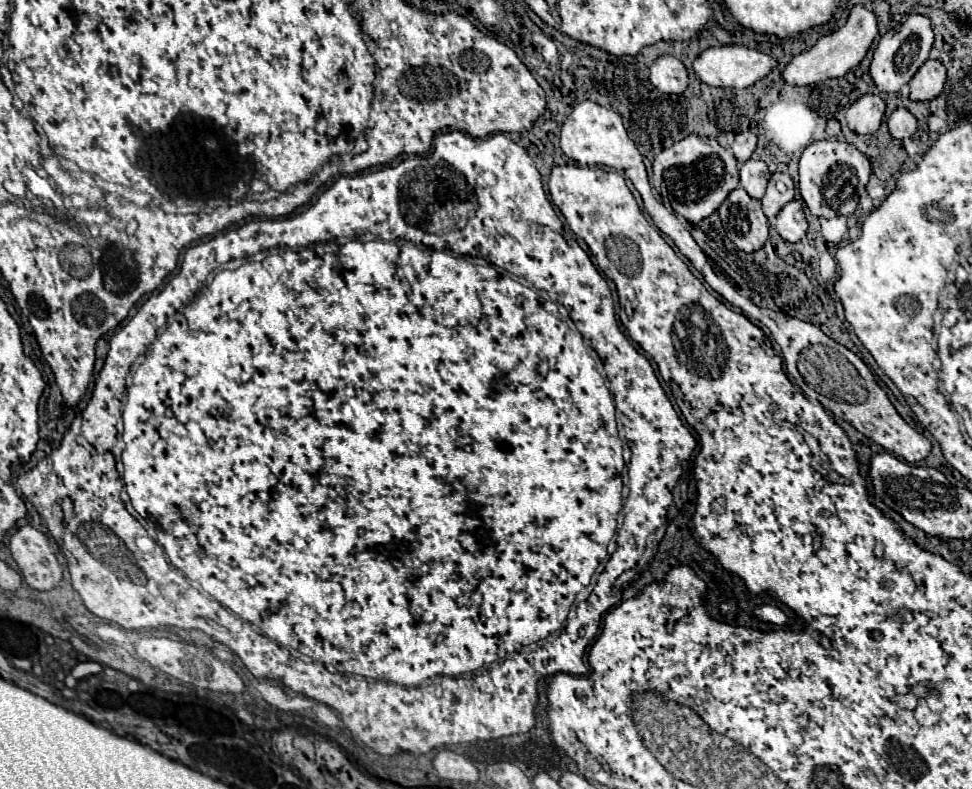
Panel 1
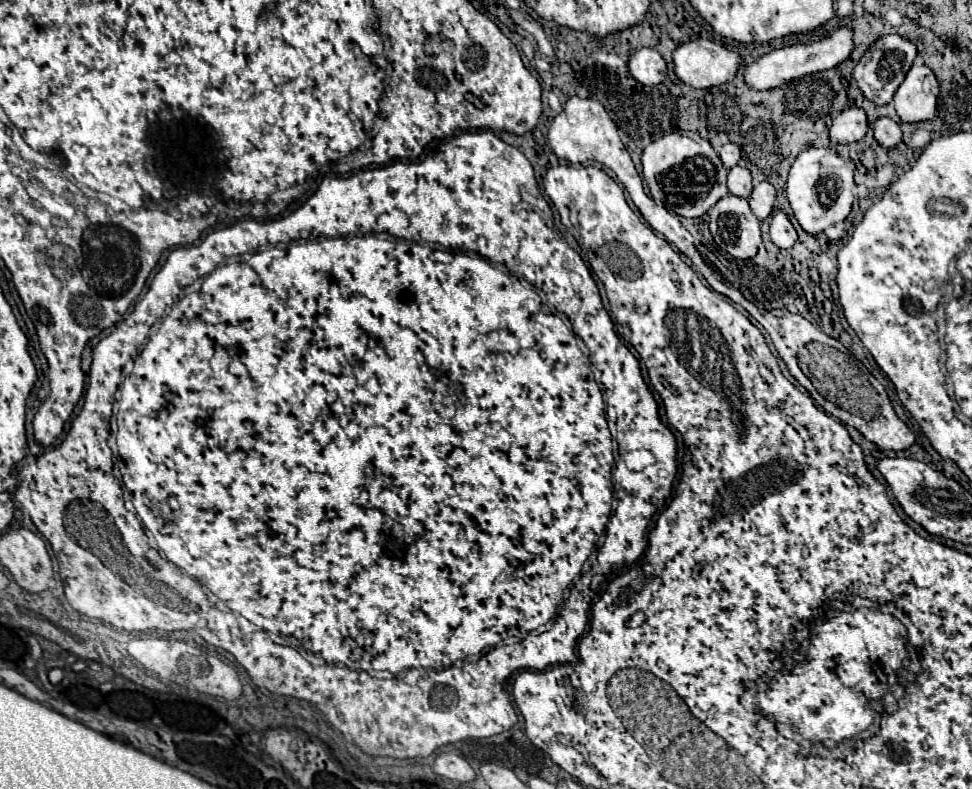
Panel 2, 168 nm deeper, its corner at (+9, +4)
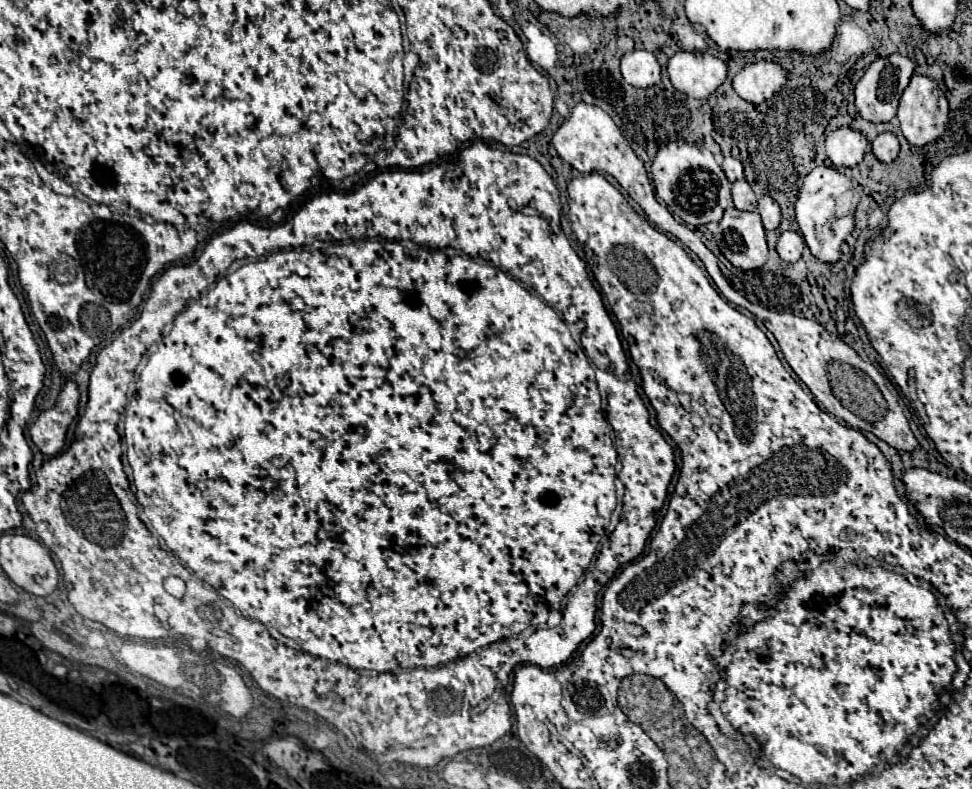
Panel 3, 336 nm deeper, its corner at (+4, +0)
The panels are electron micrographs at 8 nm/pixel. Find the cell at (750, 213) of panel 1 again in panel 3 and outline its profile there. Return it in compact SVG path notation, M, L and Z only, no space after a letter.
M727 208L715 234L721 254L741 270L757 270L767 262L767 242L759 212Z

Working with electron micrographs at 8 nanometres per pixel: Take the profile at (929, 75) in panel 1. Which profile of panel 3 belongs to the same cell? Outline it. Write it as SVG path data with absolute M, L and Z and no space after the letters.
M913 76L899 100L899 112L897 112L905 140L911 146L919 146L919 148L937 140L945 132L947 116L949 116L949 104L947 104L943 90L937 86L937 82L925 76Z

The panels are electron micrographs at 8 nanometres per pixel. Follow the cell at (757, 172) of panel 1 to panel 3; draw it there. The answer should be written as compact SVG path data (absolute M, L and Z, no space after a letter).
M743 180L735 182L733 184L733 202L735 202L735 208L737 210L747 210L747 212L753 212L757 208L757 200L755 200L755 194L751 190L751 186Z

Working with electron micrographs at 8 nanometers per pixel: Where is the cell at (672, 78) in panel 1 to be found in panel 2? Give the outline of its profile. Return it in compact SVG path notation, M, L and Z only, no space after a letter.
M640 48L630 56L630 74L644 86L656 86L666 80L668 68L664 58L654 48Z

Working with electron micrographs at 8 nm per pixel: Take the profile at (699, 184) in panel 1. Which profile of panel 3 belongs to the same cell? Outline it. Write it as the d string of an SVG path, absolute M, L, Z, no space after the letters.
M681 140L669 142L657 152L651 164L651 172L657 194L685 224L701 226L707 222L719 222L723 212L733 206L731 184L707 148L685 144Z

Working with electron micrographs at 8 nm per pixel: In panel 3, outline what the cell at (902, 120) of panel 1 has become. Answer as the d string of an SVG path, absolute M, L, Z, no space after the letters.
M891 132L879 134L879 136L871 142L871 152L873 152L873 156L875 156L879 162L883 162L883 164L893 162L893 160L897 158L897 154L899 154L899 140L897 140L897 136L891 134Z

